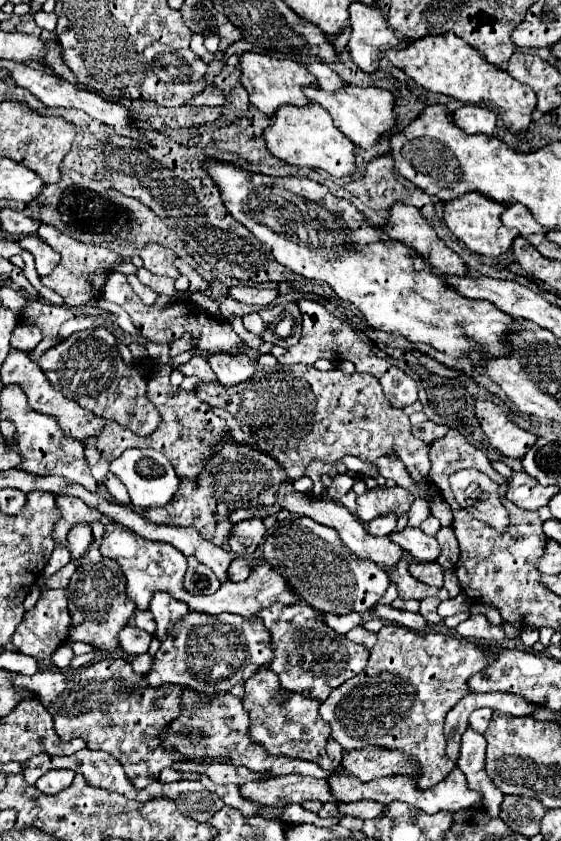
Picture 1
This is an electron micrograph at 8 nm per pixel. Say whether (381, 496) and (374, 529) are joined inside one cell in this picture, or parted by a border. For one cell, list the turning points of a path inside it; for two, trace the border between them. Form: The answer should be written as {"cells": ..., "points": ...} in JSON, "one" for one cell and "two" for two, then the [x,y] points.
{"cells":"two","points":[[367,525],[371,521],[376,519],[376,517],[381,517],[384,515],[394,514],[397,518]]}

